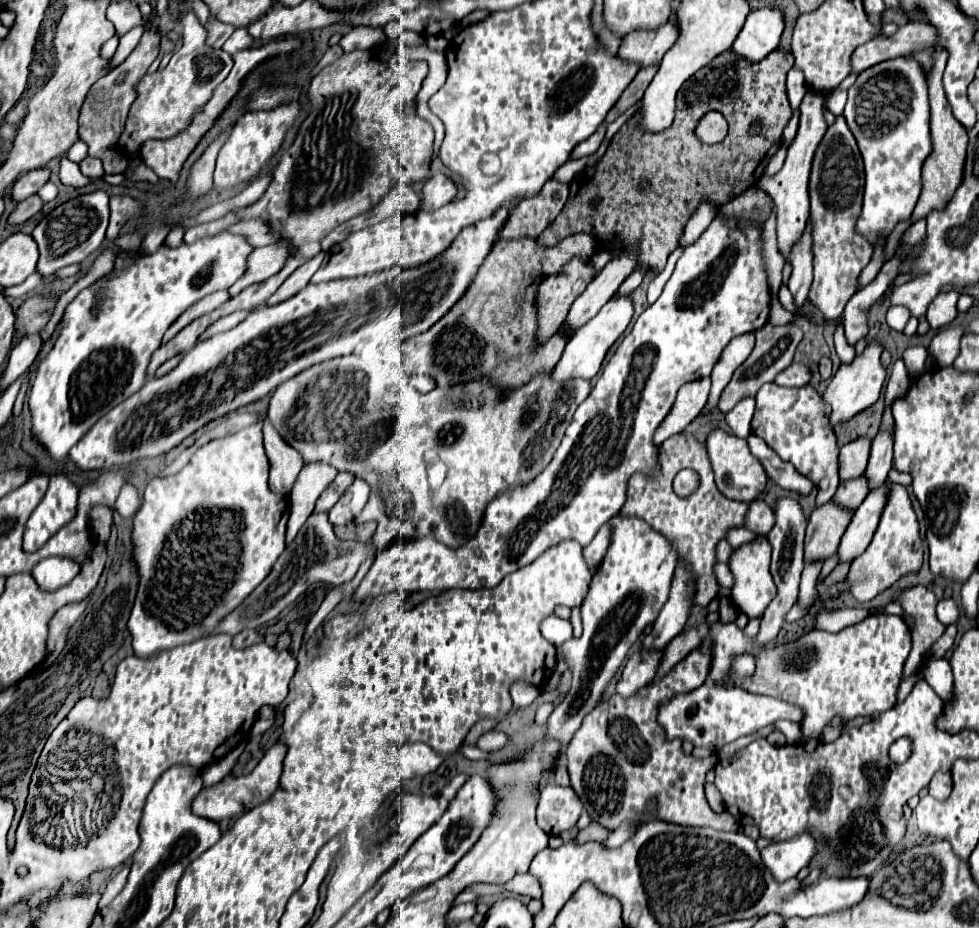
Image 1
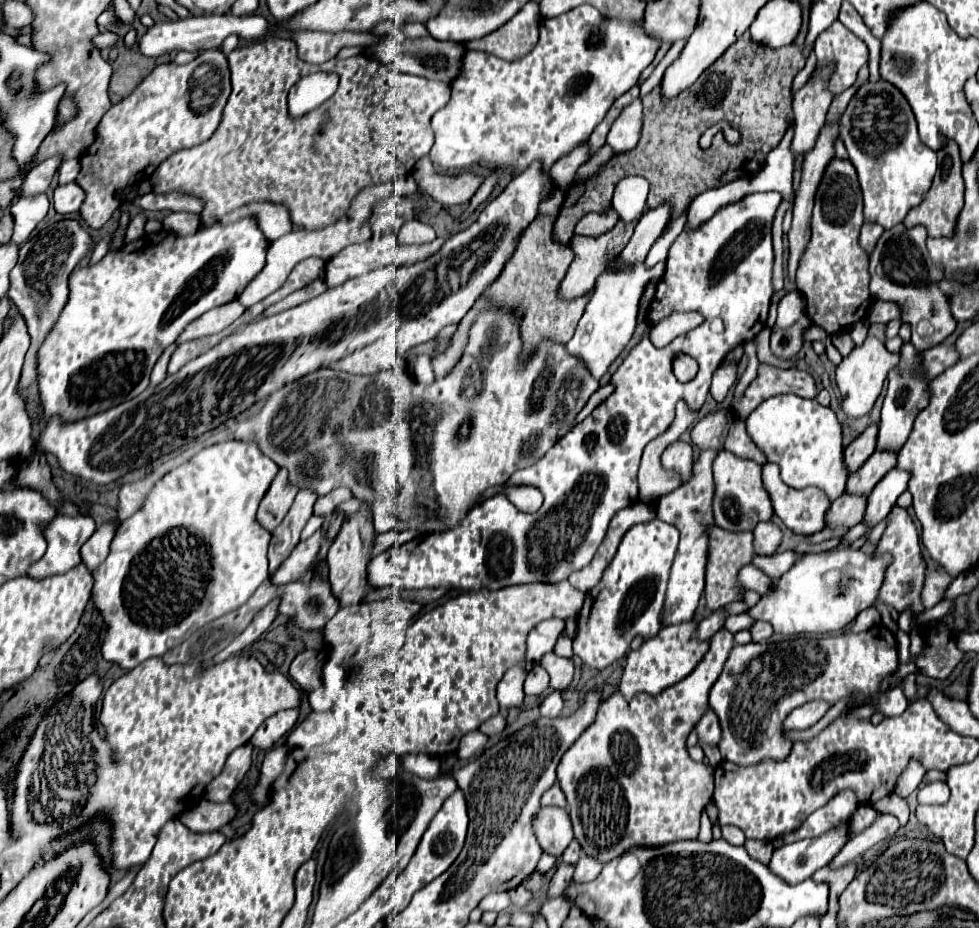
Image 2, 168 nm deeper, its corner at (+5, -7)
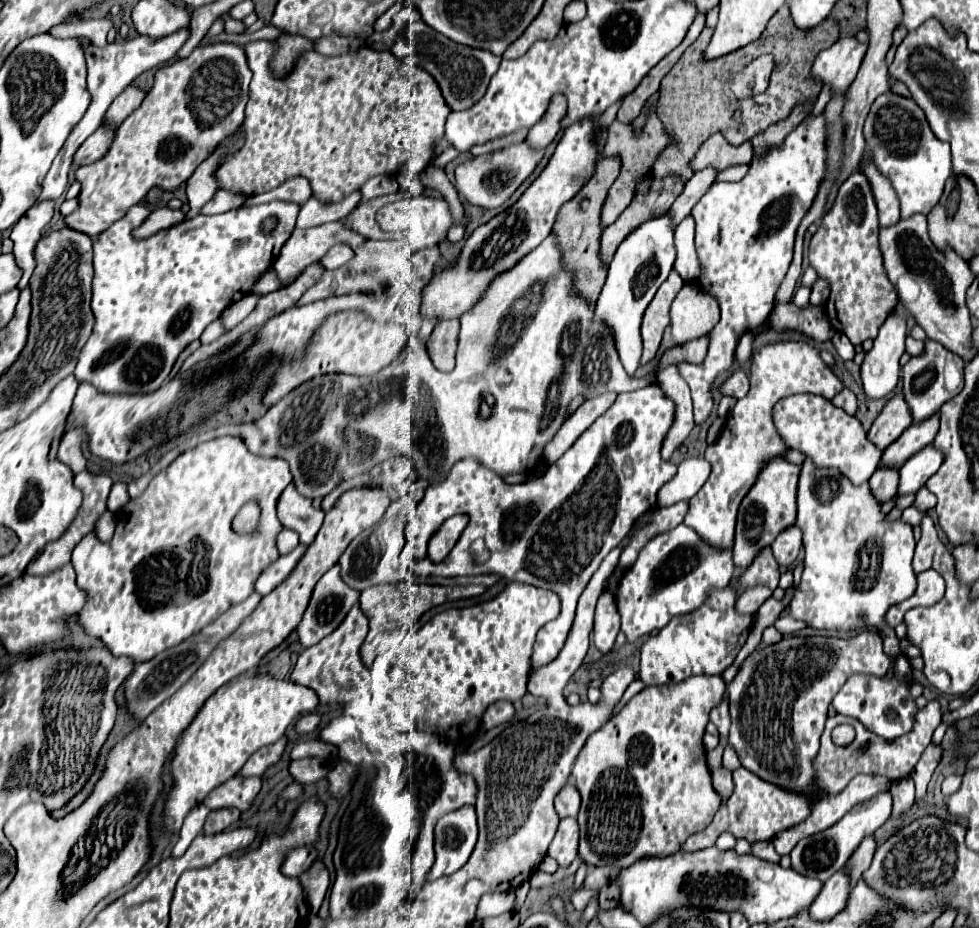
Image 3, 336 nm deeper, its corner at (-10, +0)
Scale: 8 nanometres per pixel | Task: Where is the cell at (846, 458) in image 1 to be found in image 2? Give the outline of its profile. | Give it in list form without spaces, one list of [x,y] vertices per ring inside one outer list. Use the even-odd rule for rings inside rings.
[[[873,424],[867,430],[863,430],[855,438],[853,444],[849,444],[845,448],[845,464],[849,466],[851,472],[855,472],[857,468],[861,468],[863,462],[875,452],[875,448],[877,448],[877,432],[879,432],[879,426]]]

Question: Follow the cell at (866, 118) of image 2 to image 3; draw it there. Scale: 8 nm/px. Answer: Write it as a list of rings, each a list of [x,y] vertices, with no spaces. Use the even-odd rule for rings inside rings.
[[[892,91],[876,97],[864,123],[864,139],[866,147],[870,147],[874,165],[892,183],[898,195],[902,219],[908,219],[914,213],[928,215],[944,191],[952,163],[948,143],[936,139],[924,111],[916,107],[916,101]]]

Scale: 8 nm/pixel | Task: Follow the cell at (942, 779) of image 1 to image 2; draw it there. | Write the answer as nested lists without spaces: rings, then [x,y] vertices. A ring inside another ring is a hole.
[[[929,782],[919,790],[919,804],[945,804],[949,800],[949,786],[945,782]]]

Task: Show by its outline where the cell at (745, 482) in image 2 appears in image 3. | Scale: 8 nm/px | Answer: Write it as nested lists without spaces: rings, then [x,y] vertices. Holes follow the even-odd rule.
[[[772,457],[764,463],[760,469],[760,475],[756,477],[752,489],[746,493],[746,497],[740,503],[738,509],[738,521],[736,521],[736,541],[734,541],[734,563],[738,567],[746,567],[748,561],[752,561],[752,555],[760,551],[760,547],[768,547],[772,539],[784,529],[794,525],[796,519],[796,483],[798,483],[800,467],[794,463],[788,463],[786,459]]]

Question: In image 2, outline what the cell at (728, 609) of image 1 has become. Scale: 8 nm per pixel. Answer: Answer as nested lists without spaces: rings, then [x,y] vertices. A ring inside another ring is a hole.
[[[723,628],[711,638],[709,652],[689,678],[683,678],[655,696],[639,692],[627,700],[623,694],[615,692],[611,698],[601,702],[595,722],[581,734],[581,738],[577,738],[557,766],[557,780],[567,796],[567,810],[573,822],[575,840],[581,844],[583,854],[607,864],[633,846],[663,846],[677,840],[697,838],[701,812],[713,796],[713,768],[691,760],[687,754],[687,736],[697,718],[709,710],[709,690],[713,682],[717,682],[733,646],[733,634]]]

